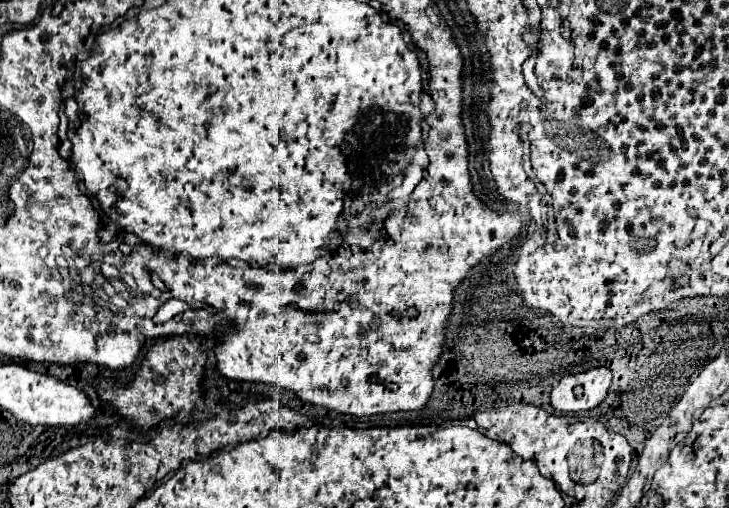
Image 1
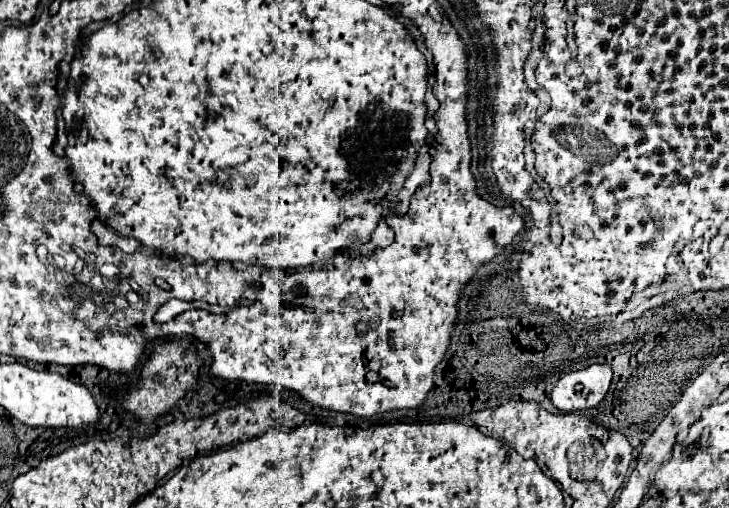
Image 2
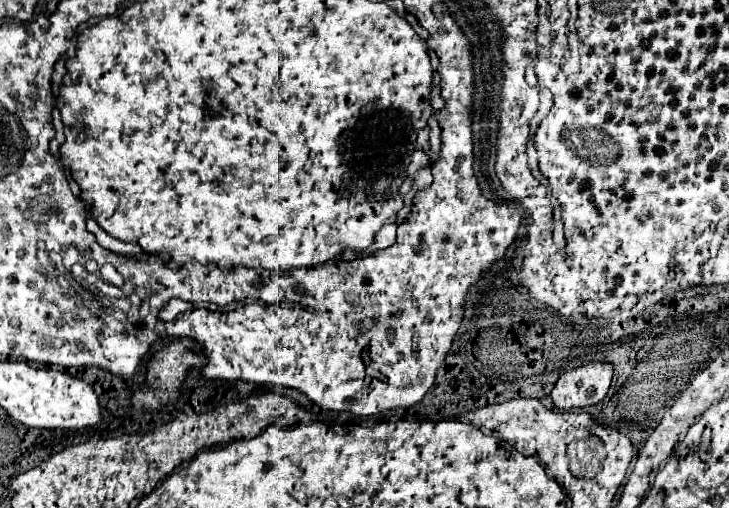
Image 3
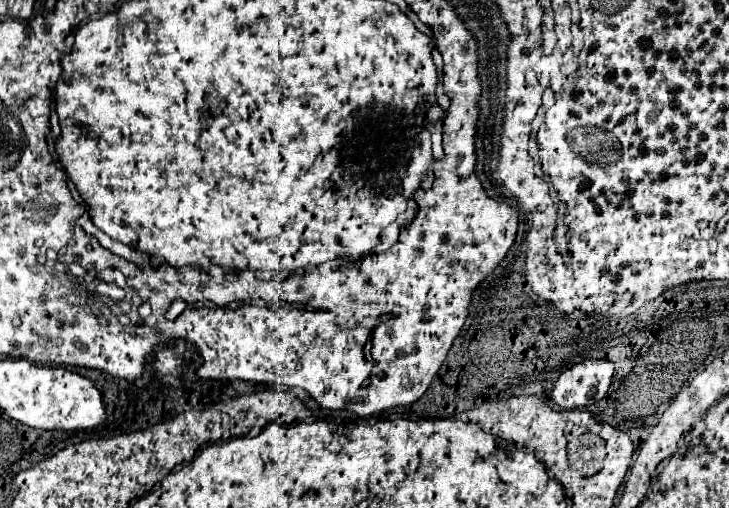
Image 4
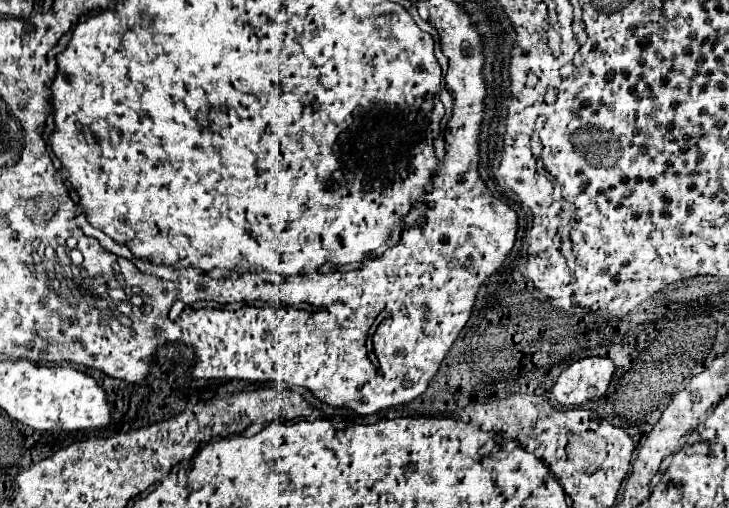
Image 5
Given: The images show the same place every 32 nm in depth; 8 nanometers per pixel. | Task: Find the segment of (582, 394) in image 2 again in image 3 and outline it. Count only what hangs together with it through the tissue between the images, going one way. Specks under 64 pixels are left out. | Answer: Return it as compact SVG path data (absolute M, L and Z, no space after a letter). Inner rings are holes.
M588 362L564 372L552 390L552 400L560 410L578 410L600 402L612 382L614 366L608 362Z

